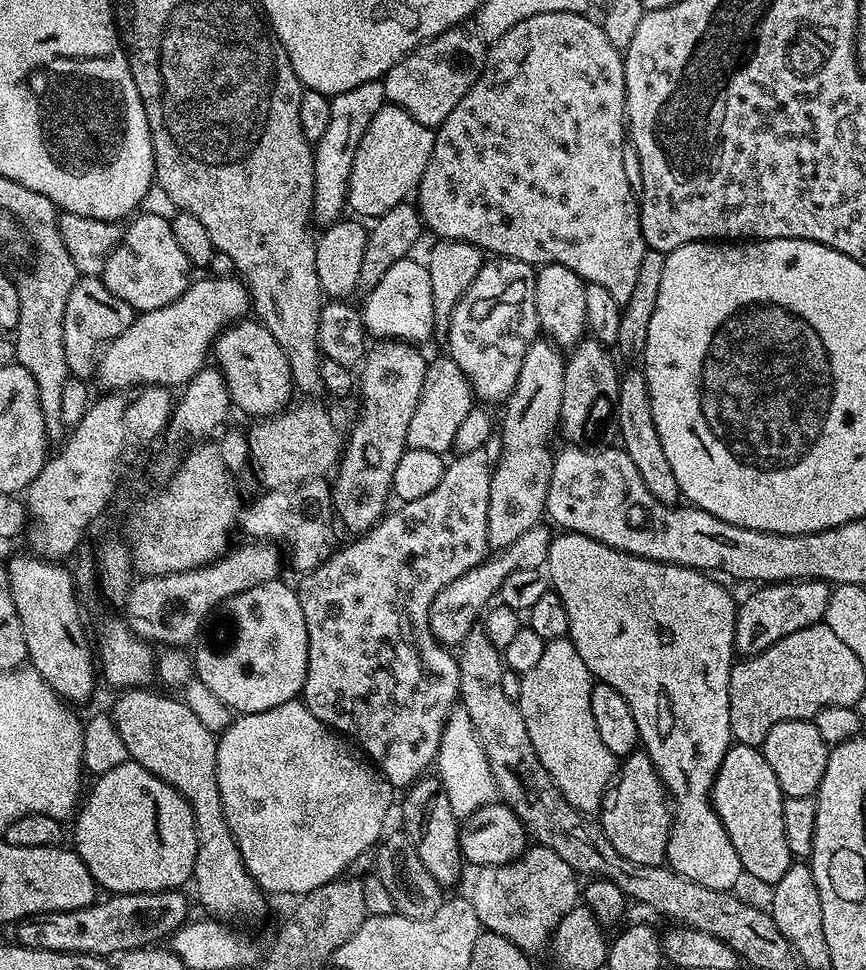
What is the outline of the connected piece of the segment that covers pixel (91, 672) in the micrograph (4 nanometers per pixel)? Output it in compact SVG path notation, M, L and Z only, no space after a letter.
M34 554L27 555L16 556L7 561L10 590L14 606L18 610L18 618L22 622L22 634L26 638L27 663L35 668L37 674L56 691L61 700L88 700L96 688L96 680L98 684L98 664L94 659L93 647L88 646L84 624L80 621L80 604L76 601L78 589L73 573L69 569L67 572L63 563L46 561Z

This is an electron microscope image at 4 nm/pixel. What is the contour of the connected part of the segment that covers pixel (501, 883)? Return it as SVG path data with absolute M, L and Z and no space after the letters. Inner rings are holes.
M529 846L514 862L481 868L475 874L470 899L481 929L502 934L529 954L549 947L553 931L582 896L578 874L549 848Z

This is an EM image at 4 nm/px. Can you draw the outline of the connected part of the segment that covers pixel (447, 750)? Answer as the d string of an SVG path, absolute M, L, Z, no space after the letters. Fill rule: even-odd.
M461 704L452 708L444 724L442 742L437 756L436 774L440 777L451 809L458 818L467 818L474 811L497 799L496 783L490 771L489 760L486 758L485 751L482 750L481 743L478 742L470 714Z

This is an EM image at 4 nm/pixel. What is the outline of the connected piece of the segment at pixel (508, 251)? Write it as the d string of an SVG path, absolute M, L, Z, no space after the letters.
M578 12L534 14L534 18L526 18L522 22L518 22L518 26L506 30L506 34L502 34L502 38L491 41L490 47L487 49L484 57L484 68L478 74L474 86L470 86L470 90L466 90L462 102L458 102L458 106L454 106L454 110L450 110L450 114L446 114L446 118L440 123L439 128L435 129L434 150L430 154L430 162L426 162L426 170L422 174L420 183L414 193L414 203L419 211L423 227L427 229L427 231L429 228L434 234L433 237L441 240L461 240L467 244L478 246L485 253L491 254L493 257L499 258L505 256L511 260L521 260L533 266L542 264L570 266L570 270L574 270L574 274L578 274L588 284L597 284L606 290L610 290L610 294L614 294L614 302L618 302L623 306L629 302L630 294L633 293L634 286L637 285L638 270L642 264L646 245L644 235L642 234L642 226L640 225L640 201L638 199L638 192L637 189L630 186L630 181L626 179L626 169L622 167L622 154L626 147L626 113L624 110L626 106L626 82L624 81L624 58L621 49L615 48L614 45L611 44L610 38L606 38L603 27L601 27L597 21L595 24L590 17L591 15Z

